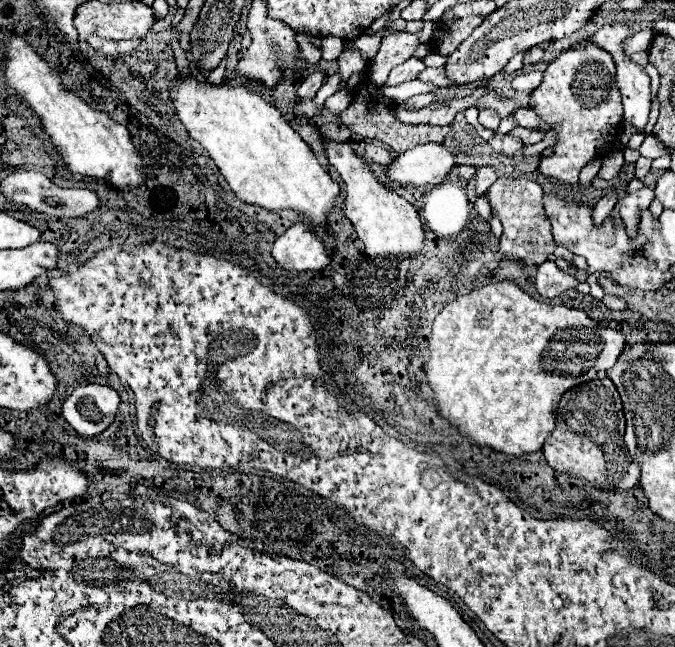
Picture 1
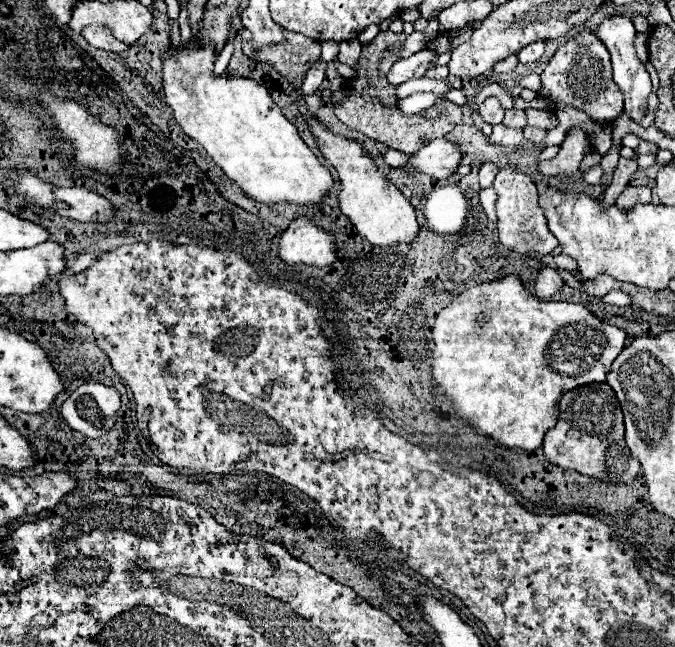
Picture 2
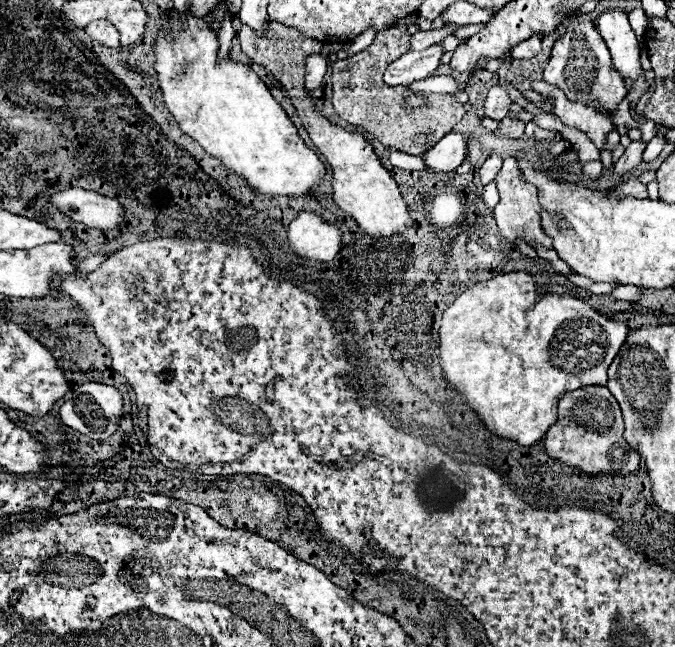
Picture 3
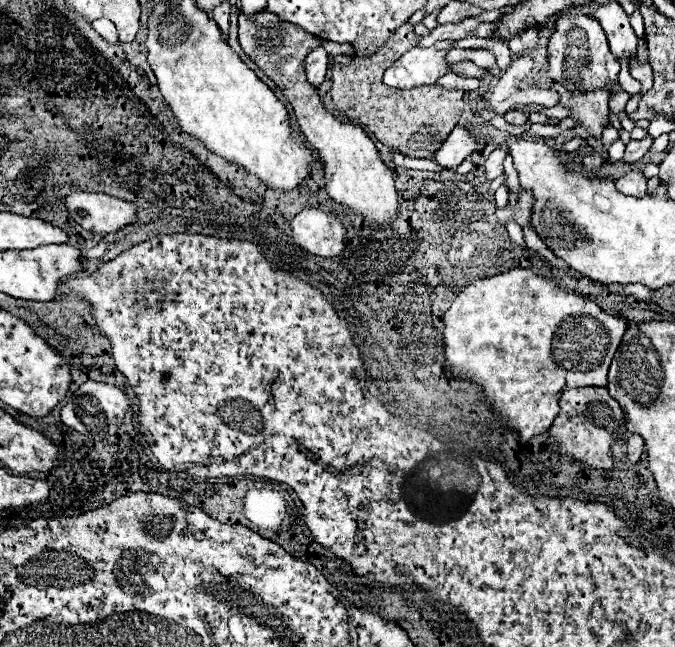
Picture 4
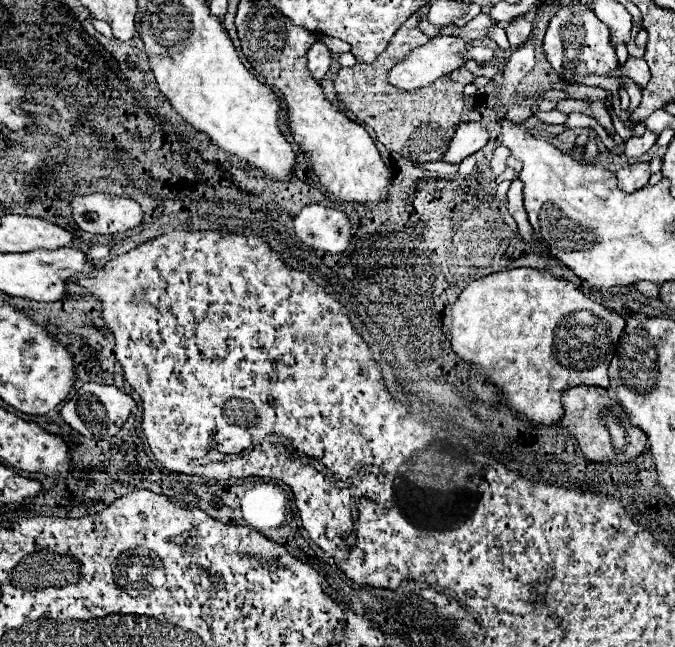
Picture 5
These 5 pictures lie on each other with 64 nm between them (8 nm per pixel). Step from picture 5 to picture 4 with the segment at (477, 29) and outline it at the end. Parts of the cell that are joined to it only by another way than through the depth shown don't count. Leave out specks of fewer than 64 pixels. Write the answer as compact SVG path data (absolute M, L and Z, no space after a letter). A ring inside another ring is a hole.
M468 18L468 20L464 20L464 22L460 22L460 24L444 24L444 26L436 26L430 34L426 34L426 36L420 36L420 42L418 42L418 46L432 46L432 44L436 44L436 42L440 42L440 40L462 40L462 38L466 38L466 36L470 36L470 32L478 26L480 22L476 20L476 18Z

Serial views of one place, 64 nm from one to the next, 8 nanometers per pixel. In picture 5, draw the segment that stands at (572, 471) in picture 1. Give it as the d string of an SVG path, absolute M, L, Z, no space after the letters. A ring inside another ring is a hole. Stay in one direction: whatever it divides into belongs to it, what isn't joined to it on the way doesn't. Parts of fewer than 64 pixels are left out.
M576 386L568 388L562 394L562 406L564 406L564 416L560 418L558 426L568 430L576 438L576 450L586 456L592 462L602 462L602 464L626 464L636 460L646 446L646 436L644 432L636 430L628 414L608 398L608 392L604 388L596 386Z

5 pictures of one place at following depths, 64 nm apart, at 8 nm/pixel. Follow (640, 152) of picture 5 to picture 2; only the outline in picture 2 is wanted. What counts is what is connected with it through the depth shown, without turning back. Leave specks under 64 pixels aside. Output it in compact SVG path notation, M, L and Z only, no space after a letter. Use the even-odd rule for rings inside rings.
M620 158L620 162L618 162L618 168L616 168L616 172L614 172L614 180L612 180L612 184L606 188L606 192L604 192L604 196L602 196L602 208L608 208L608 206L612 206L614 202L616 202L616 196L620 196L622 192L624 192L624 188L628 186L628 182L632 180L632 176L634 176L634 172L636 172L636 158L634 160L626 160L626 158Z

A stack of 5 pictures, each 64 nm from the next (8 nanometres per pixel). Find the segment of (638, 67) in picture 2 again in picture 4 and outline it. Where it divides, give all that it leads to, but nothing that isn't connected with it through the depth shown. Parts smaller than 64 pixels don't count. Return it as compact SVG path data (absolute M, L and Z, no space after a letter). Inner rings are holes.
M610 2L610 4L602 4L594 18L600 22L600 26L606 32L608 44L612 54L622 60L624 54L626 56L626 64L630 66L630 62L636 58L636 48L638 48L638 38L634 34L634 30L630 28L628 22L628 14L622 10L622 6L618 2Z

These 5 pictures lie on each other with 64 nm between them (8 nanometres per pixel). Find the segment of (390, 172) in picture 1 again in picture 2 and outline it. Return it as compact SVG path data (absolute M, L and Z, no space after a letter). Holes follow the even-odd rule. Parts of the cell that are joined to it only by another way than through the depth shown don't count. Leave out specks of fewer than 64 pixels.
M438 138L410 154L408 164L402 170L406 174L426 174L436 180L444 180L458 168L460 160L462 156L456 144L448 142L446 138Z

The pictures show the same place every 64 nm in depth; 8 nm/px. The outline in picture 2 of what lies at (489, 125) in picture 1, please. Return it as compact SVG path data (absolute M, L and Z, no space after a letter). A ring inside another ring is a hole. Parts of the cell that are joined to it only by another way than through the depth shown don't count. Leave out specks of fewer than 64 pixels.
M494 96L486 98L484 104L478 106L478 112L480 112L480 116L482 116L484 122L491 124L492 126L500 124L502 118L504 118L504 108L500 106L500 102L498 102Z

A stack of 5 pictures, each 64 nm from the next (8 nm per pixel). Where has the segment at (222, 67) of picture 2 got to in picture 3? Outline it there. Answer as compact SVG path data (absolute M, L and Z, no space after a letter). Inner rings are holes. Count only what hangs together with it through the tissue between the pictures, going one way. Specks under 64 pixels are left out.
M227 16L222 21L221 30L220 33L218 34L218 41L220 45L220 49L218 52L219 60L223 59L230 53L232 39L235 37L235 35L236 33L234 33L234 30L232 28L231 20Z

